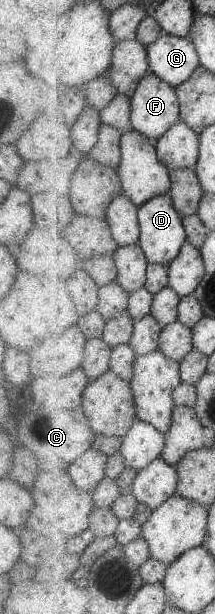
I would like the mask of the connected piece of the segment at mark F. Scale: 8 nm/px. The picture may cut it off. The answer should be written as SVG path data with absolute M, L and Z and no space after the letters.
M154 72L141 78L131 97L131 121L133 130L154 141L184 121L176 86Z

